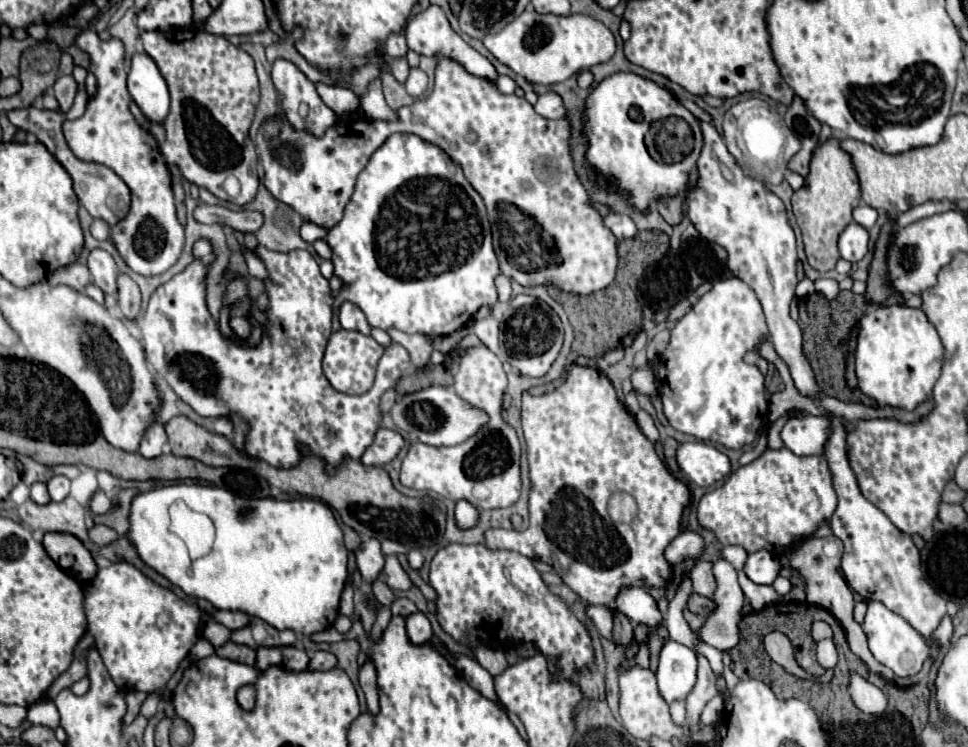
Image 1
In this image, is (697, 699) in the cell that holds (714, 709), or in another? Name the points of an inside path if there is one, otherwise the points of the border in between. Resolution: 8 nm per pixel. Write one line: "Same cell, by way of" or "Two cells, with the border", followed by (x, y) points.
Two cells, with the border (699, 727), (698, 719), (701, 715), (701, 712), (703, 711), (703, 708), (707, 705), (707, 702), (709, 700), (712, 700), (716, 695), (720, 694)

